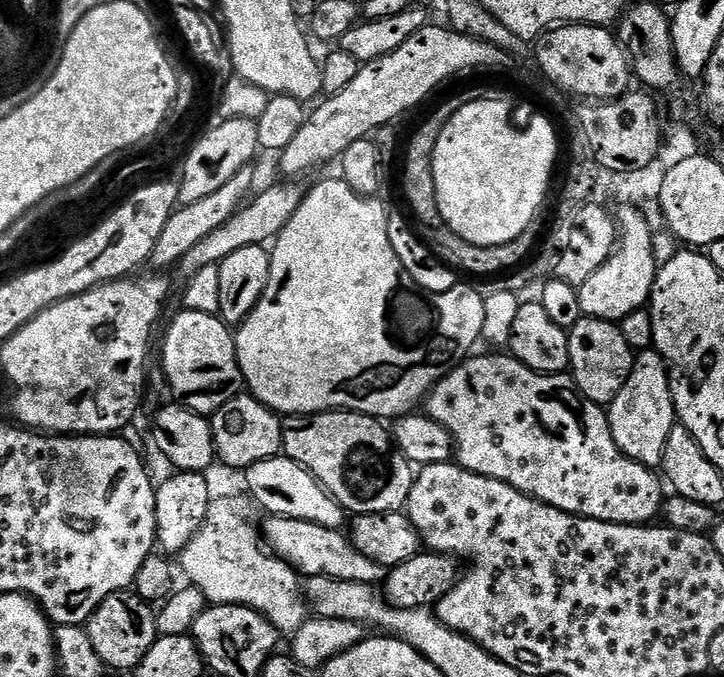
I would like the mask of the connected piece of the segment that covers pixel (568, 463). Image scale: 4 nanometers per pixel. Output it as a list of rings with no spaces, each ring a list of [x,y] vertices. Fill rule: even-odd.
[[[476,354],[447,372],[432,387],[426,415],[453,436],[454,456],[463,468],[486,478],[498,478],[498,482],[506,482],[558,510],[611,524],[641,526],[661,515],[666,499],[661,477],[645,464],[620,455],[608,425],[607,411],[581,396],[571,375],[535,372],[511,354]]]

